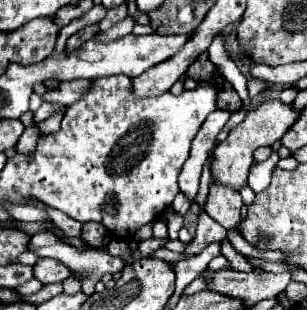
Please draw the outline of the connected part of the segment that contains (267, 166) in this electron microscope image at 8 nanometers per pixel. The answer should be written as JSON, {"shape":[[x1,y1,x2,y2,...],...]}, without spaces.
{"shape":[[272,150,272,154,264,162,256,162,252,168,250,168,250,174,248,174,248,186,258,194,262,190,268,188,270,184,270,178,272,178,272,172,274,172,274,166,276,166,280,157,277,151]]}

